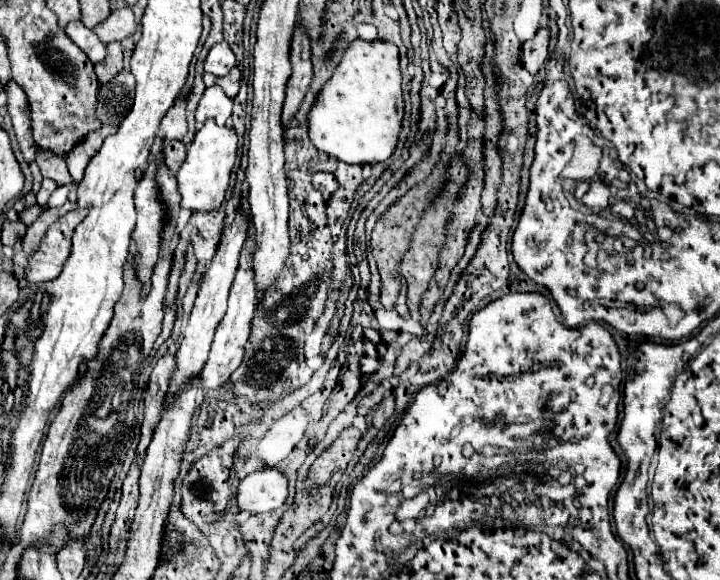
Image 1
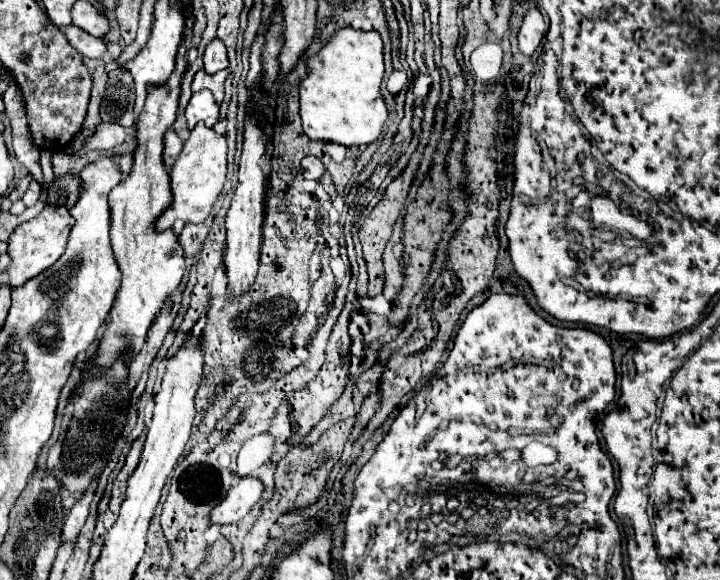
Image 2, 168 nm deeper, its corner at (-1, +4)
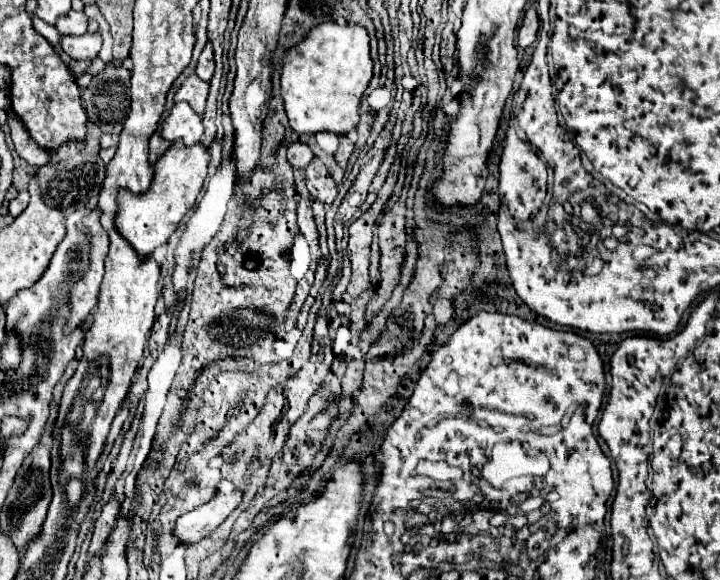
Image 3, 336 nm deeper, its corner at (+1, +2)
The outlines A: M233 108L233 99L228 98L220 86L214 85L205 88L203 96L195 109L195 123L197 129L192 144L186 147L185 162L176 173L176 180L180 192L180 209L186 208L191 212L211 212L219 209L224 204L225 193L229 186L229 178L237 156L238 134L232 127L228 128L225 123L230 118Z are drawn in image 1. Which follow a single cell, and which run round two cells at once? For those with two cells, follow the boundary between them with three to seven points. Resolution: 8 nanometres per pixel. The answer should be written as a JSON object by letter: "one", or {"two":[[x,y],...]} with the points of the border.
{"A":{"two":[[224,125],[219,125],[212,118],[208,118],[197,126]]}}

